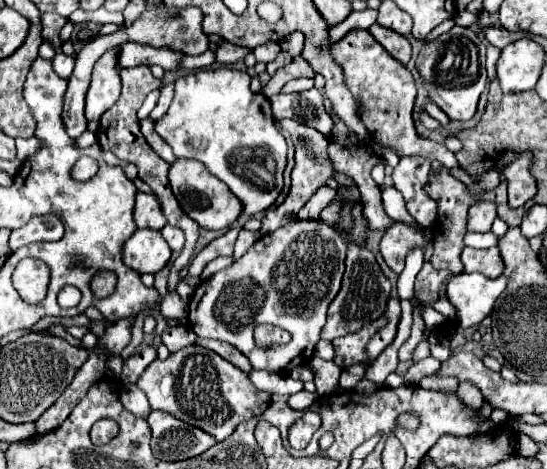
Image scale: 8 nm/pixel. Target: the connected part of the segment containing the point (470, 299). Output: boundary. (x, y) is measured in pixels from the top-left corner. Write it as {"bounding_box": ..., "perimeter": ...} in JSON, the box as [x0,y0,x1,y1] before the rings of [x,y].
{"bounding_box":[448,274,506,326],"perimeter":[[[458,274],[448,280],[448,300],[458,310],[458,326],[478,326],[492,310],[496,298],[504,292],[506,278],[486,278],[482,274]]]}

